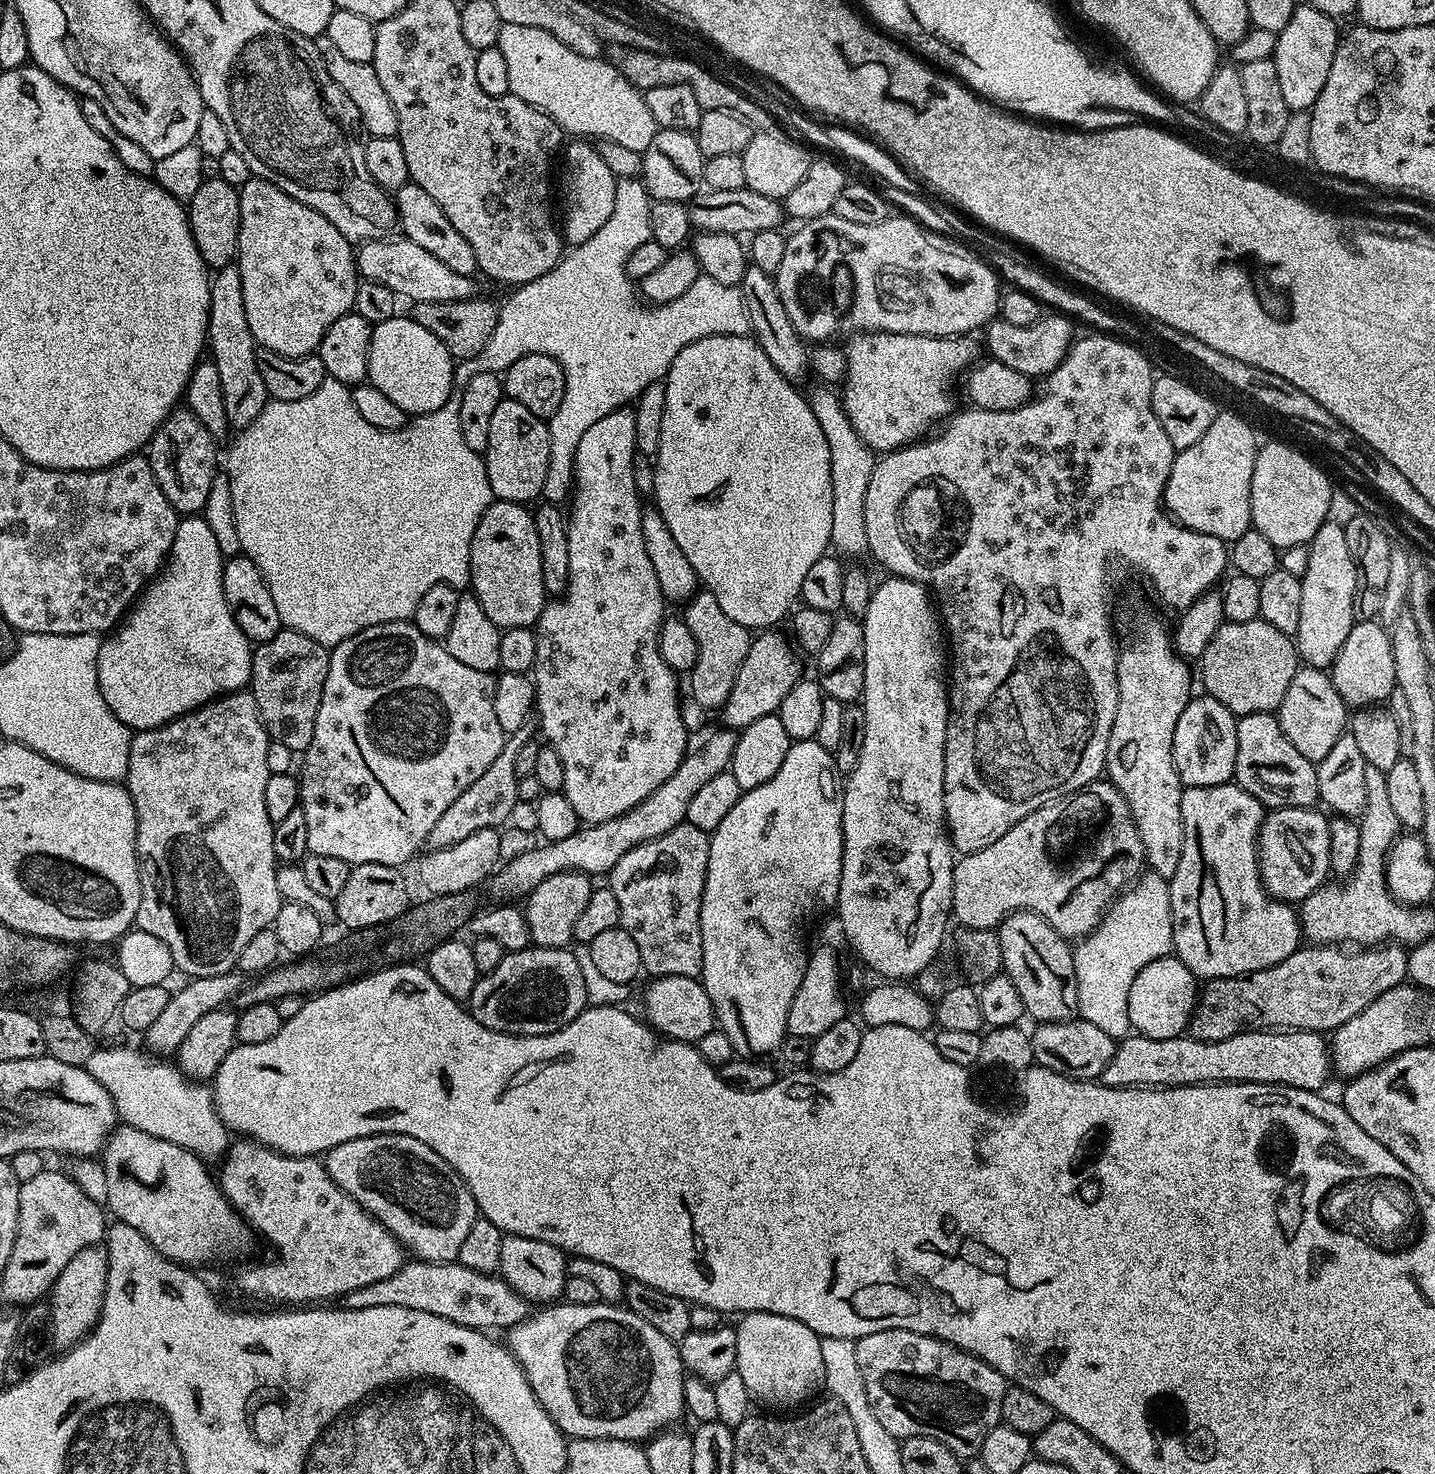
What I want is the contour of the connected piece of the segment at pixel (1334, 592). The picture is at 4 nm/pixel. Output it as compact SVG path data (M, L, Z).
M1332 523L1321 526L1309 547L1309 568L1300 582L1302 618L1298 618L1294 637L1299 659L1305 665L1323 669L1336 661L1338 650L1342 650L1342 642L1346 642L1346 634L1350 634L1356 620L1356 564L1350 558L1343 523Z

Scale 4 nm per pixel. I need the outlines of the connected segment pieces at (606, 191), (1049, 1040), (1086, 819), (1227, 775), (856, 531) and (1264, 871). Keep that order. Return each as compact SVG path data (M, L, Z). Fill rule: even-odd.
M572 142L563 149L564 168L568 177L564 180L564 200L568 209L562 216L562 236L569 245L575 246L594 238L614 210L614 194L616 193L617 173L612 173L608 160L595 148L592 142Z
M1077 1018L1067 1020L1066 1022L1058 1022L1057 1024L1037 1023L1035 1027L1036 1029L1031 1029L1030 1032L1032 1038L1032 1059L1039 1067L1051 1072L1068 1076L1072 1080L1095 1081L1106 1070L1110 1058L1114 1058L1117 1041L1110 1034L1106 1034L1106 1030L1098 1030L1098 1026L1094 1026L1094 1022L1086 1022Z
M1093 782L1087 788L1067 797L1063 802L1045 803L1036 812L1032 812L1026 818L1022 818L1010 830L1006 830L1006 834L1002 834L1002 838L998 838L998 842L990 842L990 846L986 846L977 852L970 852L961 855L952 866L952 911L951 915L964 928L990 928L997 929L1000 922L1008 917L1011 912L1033 912L1042 918L1046 918L1046 922L1050 922L1050 926L1054 926L1054 930L1058 935L1065 938L1084 938L1089 932L1093 932L1101 920L1104 919L1109 911L1110 905L1127 889L1140 879L1146 868L1146 857L1144 847L1142 846L1142 838L1138 834L1138 826L1132 817L1132 811L1128 809L1128 803L1122 798L1122 794L1111 782Z
M1200 694L1188 701L1186 710L1182 710L1178 718L1178 726L1174 726L1172 747L1181 785L1218 786L1229 783L1235 777L1238 754L1236 721L1232 711L1213 696Z
M820 386L806 399L810 410L814 410L814 418L818 418L818 426L822 426L822 434L828 436L830 446L830 462L832 463L832 501L834 510L831 516L831 545L844 554L858 556L868 549L866 538L865 496L868 481L876 468L876 456L871 448L867 447L854 430L850 418L844 409L843 399L831 392L831 387Z
M1315 807L1277 808L1265 815L1264 825L1260 827L1258 859L1260 880L1273 900L1303 902L1329 879L1329 817L1323 811L1316 811Z

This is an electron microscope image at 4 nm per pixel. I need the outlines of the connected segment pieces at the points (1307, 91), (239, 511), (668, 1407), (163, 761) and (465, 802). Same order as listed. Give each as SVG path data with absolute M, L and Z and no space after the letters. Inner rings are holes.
M1307 2L1301 3L1294 10L1290 22L1276 37L1276 49L1270 59L1278 70L1278 87L1282 90L1282 105L1289 113L1308 112L1316 105L1318 94L1322 94L1322 86L1326 86L1326 78L1330 78L1330 66L1334 62L1336 47L1342 39L1341 29L1336 29L1337 21L1331 16L1322 14L1322 10L1314 10Z
M324 378L324 381L309 396L307 393L299 396L297 400L269 399L268 407L262 410L262 414L258 414L256 421L237 435L240 437L236 440L236 460L229 462L228 467L226 467L226 473L229 478L230 490L235 493L233 498L234 522L237 523L242 553L252 559L254 566L258 566L258 570L264 579L264 586L267 588L270 598L274 598L274 606L278 610L278 618L284 628L289 628L298 634L306 634L306 638L314 638L314 642L318 642L331 650L346 638L358 634L370 626L378 626L382 622L394 622L395 620L412 620L418 610L418 602L422 602L422 598L432 591L435 584L450 584L457 590L464 590L469 587L470 542L474 538L474 530L482 518L482 514L487 508L492 507L494 497L490 490L490 478L486 474L484 457L481 453L472 449L469 437L464 437L464 431L466 431L466 425L464 419L460 417L460 402L456 398L448 399L438 410L419 413L407 426L392 432L384 432L382 429L375 429L374 426L370 426L370 423L366 422L355 408L353 393L350 391L349 385L331 378Z
M556 1302L551 1306L544 1306L539 1309L537 1314L529 1315L528 1319L523 1320L521 1324L516 1324L507 1329L506 1347L511 1352L513 1358L522 1366L538 1402L550 1414L550 1418L556 1423L557 1428L564 1433L565 1437L575 1438L577 1440L631 1440L633 1442L647 1442L656 1435L673 1427L672 1424L680 1415L684 1416L686 1409L684 1407L683 1384L686 1377L686 1369L680 1360L679 1347L673 1341L666 1339L650 1322L638 1318L626 1306L617 1306L614 1304L591 1304L590 1306L574 1306L567 1302Z
M251 691L229 692L193 712L186 712L176 719L168 721L160 728L145 728L132 737L130 762L126 787L136 807L136 862L140 866L140 905L136 915L135 927L146 934L154 934L170 948L175 967L185 972L185 977L226 974L236 968L238 954L258 930L275 925L276 915L281 906L278 894L276 869L278 861L274 854L274 825L270 814L266 814L266 782L270 775L268 768L268 744L270 737L260 721L258 702L254 702Z
M524 727L522 730L511 733L504 742L502 750L498 757L494 758L494 762L490 764L482 777L477 781L472 782L470 786L462 792L446 808L446 811L434 826L431 831L429 841L435 848L444 848L447 845L452 845L454 842L462 841L463 838L468 838L470 834L476 833L478 830L489 827L492 820L489 817L492 810L496 810L497 825L505 825L510 816L510 811L520 802L517 794L517 782L519 780L516 774L516 757L518 750L527 749L533 743L531 727Z

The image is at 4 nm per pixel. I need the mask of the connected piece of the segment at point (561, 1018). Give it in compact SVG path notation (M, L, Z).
M525 946L509 951L493 972L481 975L470 997L474 1019L512 1036L549 1036L589 1007L588 984L581 961L568 948Z

